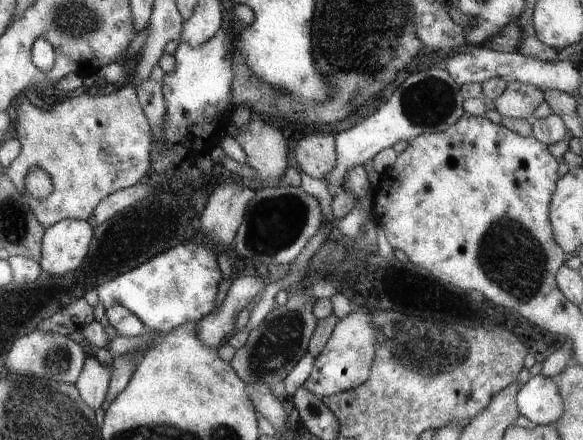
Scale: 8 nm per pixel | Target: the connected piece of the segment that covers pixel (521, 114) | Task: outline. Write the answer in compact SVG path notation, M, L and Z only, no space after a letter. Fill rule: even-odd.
M514 81L507 84L507 89L493 103L502 117L527 119L546 100L539 87Z

